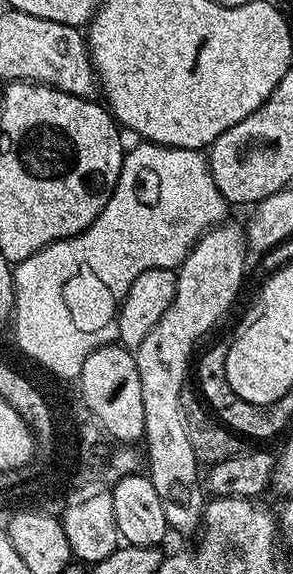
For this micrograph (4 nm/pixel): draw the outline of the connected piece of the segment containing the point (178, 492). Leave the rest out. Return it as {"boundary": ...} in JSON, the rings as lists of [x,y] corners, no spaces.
{"boundary":[[[231,221],[212,226],[185,256],[177,268],[177,292],[173,304],[169,304],[169,312],[157,320],[157,328],[153,328],[134,351],[141,376],[141,400],[145,404],[145,462],[151,465],[149,477],[153,488],[157,488],[157,496],[161,496],[161,508],[165,508],[165,520],[172,531],[198,531],[203,520],[205,497],[199,487],[201,463],[185,432],[181,392],[188,385],[187,361],[199,338],[205,337],[222,320],[223,313],[234,304],[243,286],[249,255],[247,231],[240,223],[238,226]]]}

